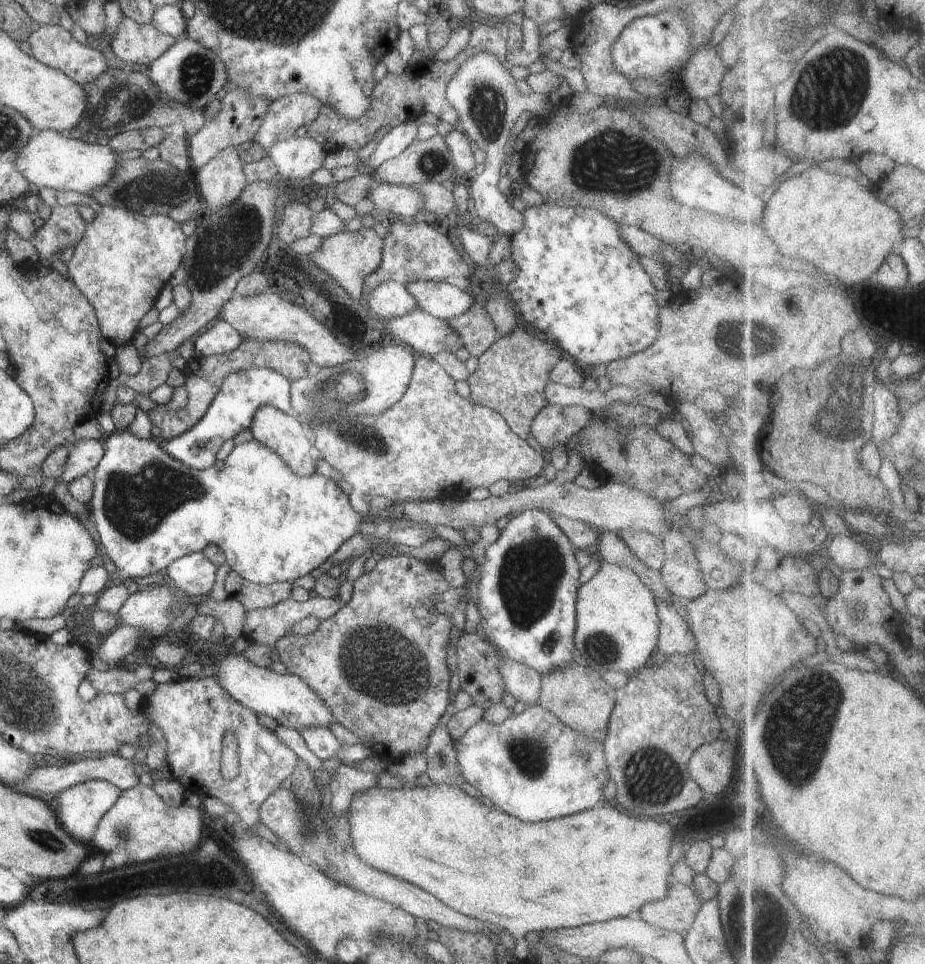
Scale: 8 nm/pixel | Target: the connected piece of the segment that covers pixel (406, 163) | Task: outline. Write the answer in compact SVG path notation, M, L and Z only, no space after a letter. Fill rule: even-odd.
M436 135L430 140L416 140L412 142L402 154L380 164L373 170L373 177L383 184L413 185L424 182L442 183L451 181L456 173L454 164L454 154L447 148L446 139L442 135Z

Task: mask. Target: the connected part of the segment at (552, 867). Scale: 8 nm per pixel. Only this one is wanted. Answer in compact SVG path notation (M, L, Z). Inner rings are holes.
M432 784L426 788L404 785L397 790L383 789L379 786L360 791L352 797L348 810L350 835L358 857L370 867L386 872L395 878L410 882L425 892L431 893L437 900L462 915L488 923L507 931L515 940L536 935L546 930L556 931L571 927L580 927L595 923L602 923L619 917L629 917L631 912L640 911L648 902L660 901L668 897L674 859L670 858L672 846L672 826L660 824L656 820L646 818L632 818L612 806L593 807L583 812L566 817L548 820L548 822L522 822L512 818L500 810L490 810L469 792L463 791L458 785Z

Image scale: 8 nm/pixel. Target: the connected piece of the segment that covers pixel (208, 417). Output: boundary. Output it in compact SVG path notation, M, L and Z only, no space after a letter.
M259 367L230 374L210 404L206 415L185 434L162 442L161 448L171 458L190 469L210 469L217 460L220 448L246 428L251 428L254 414L263 405L271 405L281 412L292 414L290 382L274 370Z

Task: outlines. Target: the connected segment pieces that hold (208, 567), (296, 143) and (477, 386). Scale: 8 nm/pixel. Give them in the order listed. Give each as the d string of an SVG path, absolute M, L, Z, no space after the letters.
M202 551L185 555L166 568L166 575L190 597L210 592L216 582L217 572L218 567Z
M297 135L274 142L268 150L268 156L279 168L278 177L292 184L309 181L310 176L323 167L327 155L320 144Z
M521 322L477 358L478 369L467 379L471 390L469 398L476 405L498 412L512 432L520 439L527 439L531 423L548 404L545 389L550 383L551 369L562 354L561 348L550 339Z

